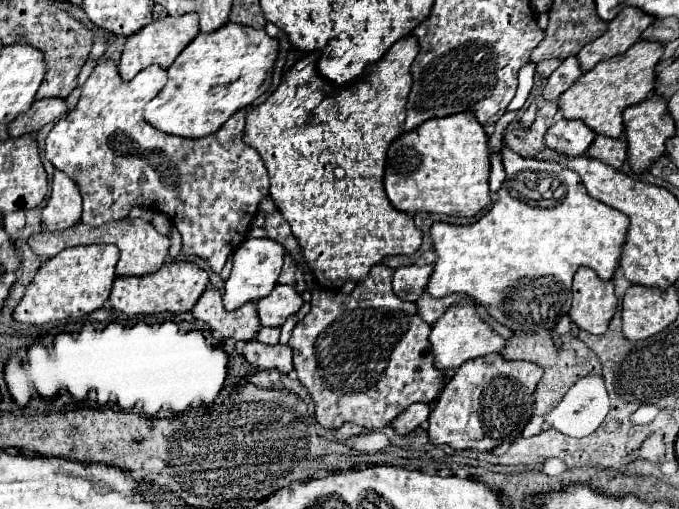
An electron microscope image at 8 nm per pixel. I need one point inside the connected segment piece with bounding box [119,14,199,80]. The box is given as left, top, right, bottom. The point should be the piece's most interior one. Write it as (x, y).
(159, 42)

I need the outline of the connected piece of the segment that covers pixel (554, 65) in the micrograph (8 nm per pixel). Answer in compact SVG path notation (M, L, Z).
M553 58L553 60L543 60L543 62L537 64L537 74L543 76L543 78L549 78L559 66L561 66L561 60L557 60L557 58Z

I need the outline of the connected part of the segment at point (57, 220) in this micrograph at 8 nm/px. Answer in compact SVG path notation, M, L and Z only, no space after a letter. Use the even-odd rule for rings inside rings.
M55 170L51 198L41 212L41 222L47 230L67 230L81 220L81 194L77 184L61 170Z

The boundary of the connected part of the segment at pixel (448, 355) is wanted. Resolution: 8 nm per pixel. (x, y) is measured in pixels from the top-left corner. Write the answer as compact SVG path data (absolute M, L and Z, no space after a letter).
M463 298L461 302L453 304L439 322L433 324L431 330L431 346L433 346L433 356L435 356L435 366L439 370L455 370L467 360L473 360L477 356L487 356L491 352L501 354L505 348L505 338L501 338L475 310L475 300L473 298Z

